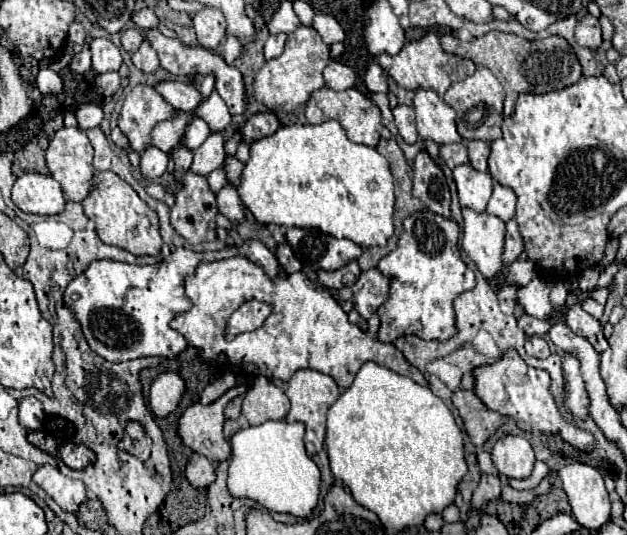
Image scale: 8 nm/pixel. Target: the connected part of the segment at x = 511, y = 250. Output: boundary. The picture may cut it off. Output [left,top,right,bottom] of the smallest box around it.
[503,219,525,263]

